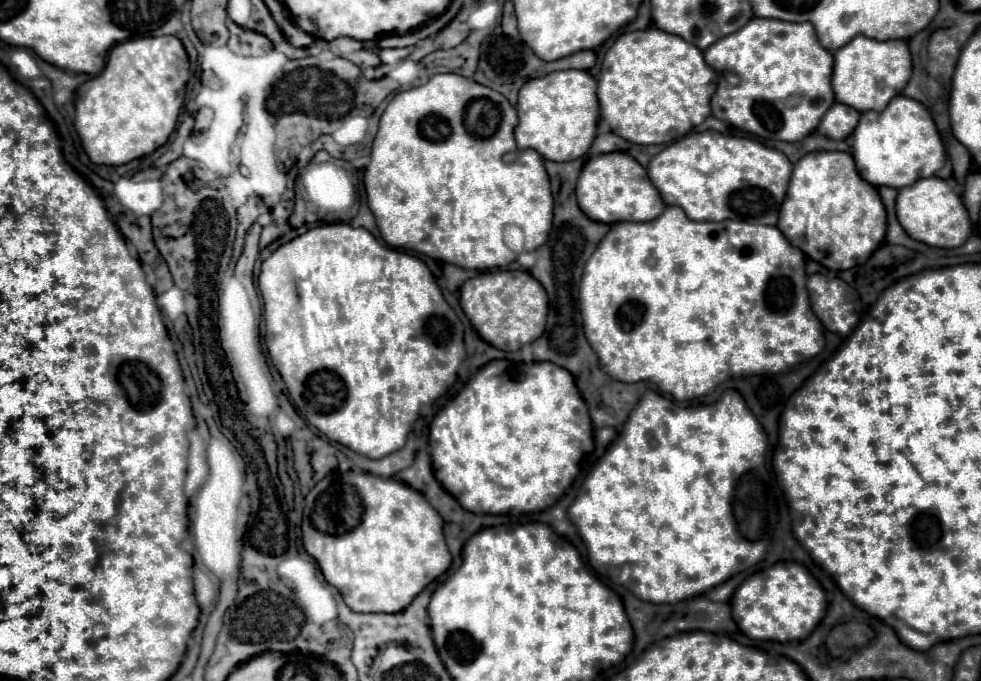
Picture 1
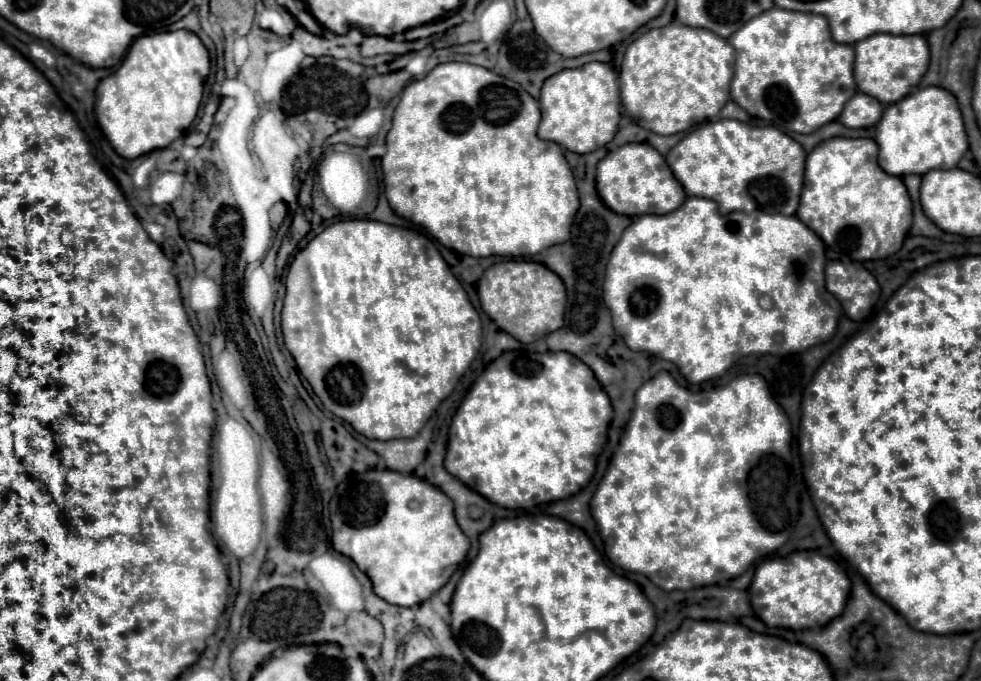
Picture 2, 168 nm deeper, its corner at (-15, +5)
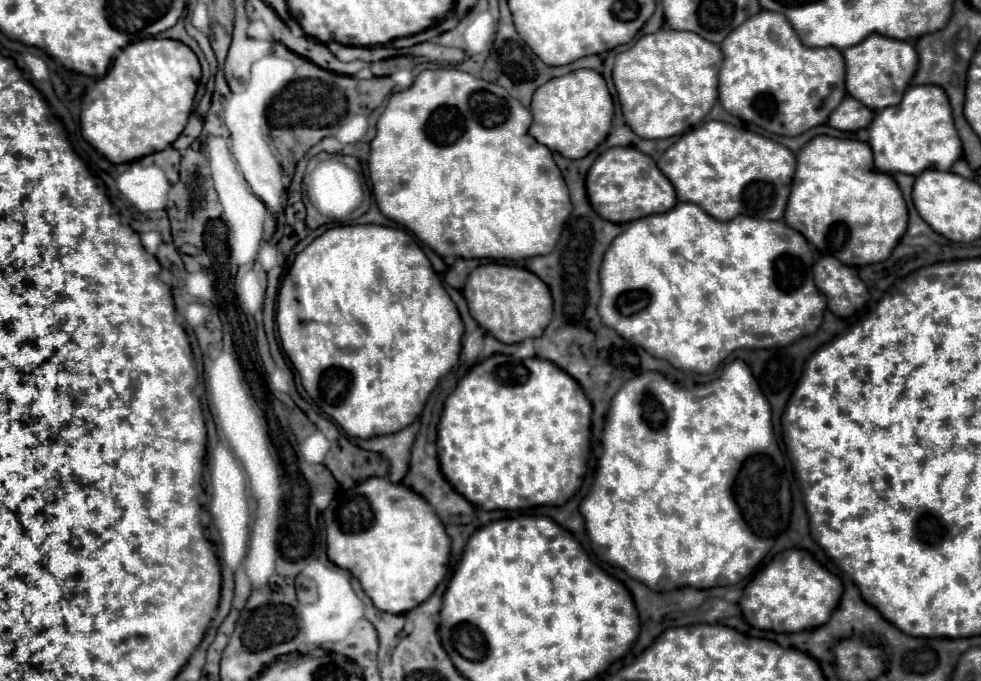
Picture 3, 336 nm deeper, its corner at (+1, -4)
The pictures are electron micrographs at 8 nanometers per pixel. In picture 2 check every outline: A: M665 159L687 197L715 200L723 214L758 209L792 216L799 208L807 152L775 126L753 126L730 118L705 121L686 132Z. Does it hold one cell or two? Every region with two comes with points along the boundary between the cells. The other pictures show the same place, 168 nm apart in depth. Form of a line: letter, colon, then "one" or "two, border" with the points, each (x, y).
A: one

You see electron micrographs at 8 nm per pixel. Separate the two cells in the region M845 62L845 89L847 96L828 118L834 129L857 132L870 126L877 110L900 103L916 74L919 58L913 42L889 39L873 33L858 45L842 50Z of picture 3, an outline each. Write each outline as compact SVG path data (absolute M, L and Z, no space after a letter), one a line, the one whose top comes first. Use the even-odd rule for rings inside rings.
M873 33L858 45L842 50L845 62L845 89L847 96L854 97L873 112L900 103L916 74L919 58L913 42L889 39Z
M845 96L840 105L828 118L827 124L834 129L857 132L870 126L875 112L854 97Z

